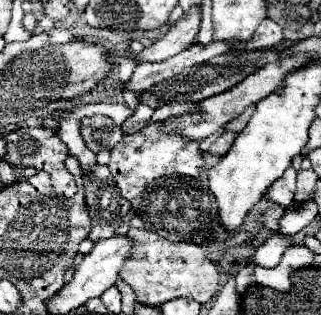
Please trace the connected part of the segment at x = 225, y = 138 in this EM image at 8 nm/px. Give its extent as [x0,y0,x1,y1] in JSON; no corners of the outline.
[209,130,235,158]

